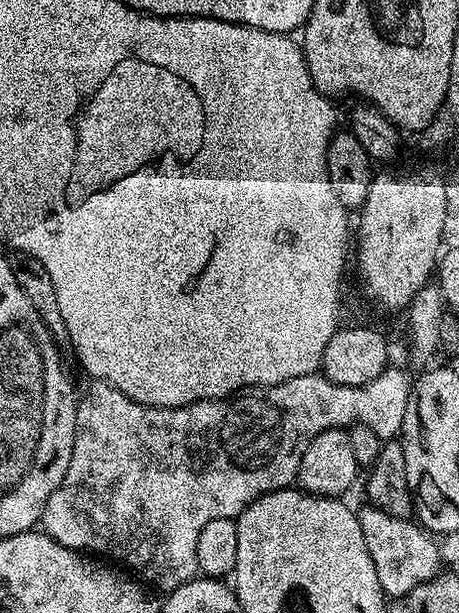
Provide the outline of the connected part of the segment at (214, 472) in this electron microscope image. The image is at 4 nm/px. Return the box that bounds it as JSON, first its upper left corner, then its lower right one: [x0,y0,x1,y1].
[41,365,413,593]

